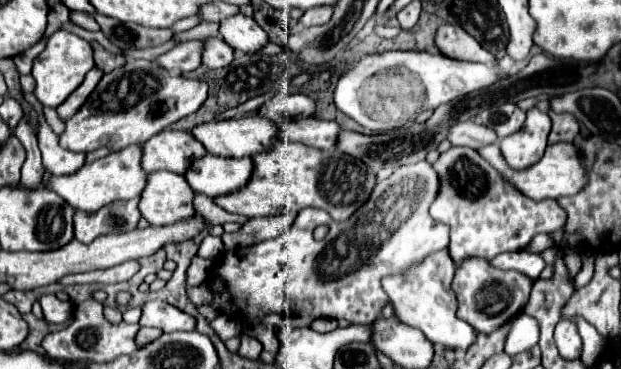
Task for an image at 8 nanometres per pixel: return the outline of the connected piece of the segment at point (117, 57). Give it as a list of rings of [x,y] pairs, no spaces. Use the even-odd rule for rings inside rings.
[[[92,42],[92,50],[94,50],[94,62],[96,62],[96,66],[98,66],[104,74],[112,72],[114,68],[124,66],[124,62],[126,62],[122,54],[110,54],[110,52],[106,52],[98,42]]]

